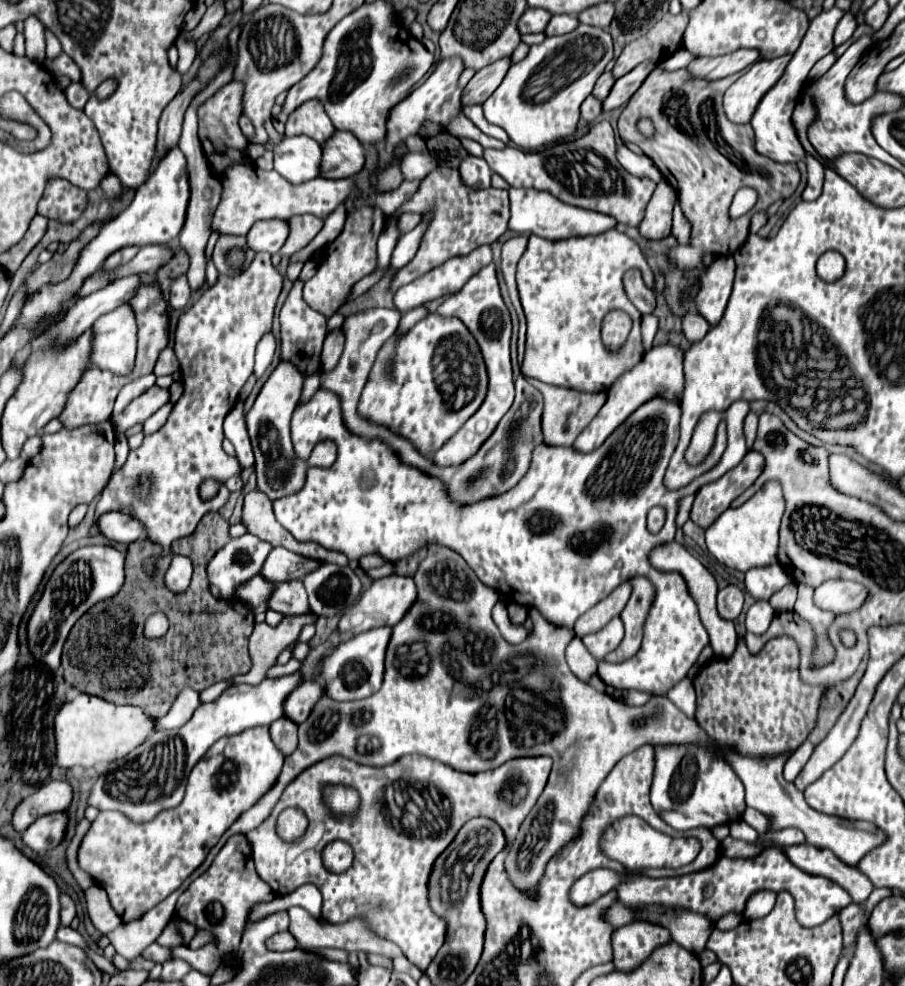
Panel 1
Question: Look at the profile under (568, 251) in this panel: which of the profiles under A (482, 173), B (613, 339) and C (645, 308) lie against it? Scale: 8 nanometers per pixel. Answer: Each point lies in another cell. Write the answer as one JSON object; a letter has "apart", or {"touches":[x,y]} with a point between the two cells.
{"A":"apart","B":{"touches":[628,333]},"C":{"touches":[626,291]}}

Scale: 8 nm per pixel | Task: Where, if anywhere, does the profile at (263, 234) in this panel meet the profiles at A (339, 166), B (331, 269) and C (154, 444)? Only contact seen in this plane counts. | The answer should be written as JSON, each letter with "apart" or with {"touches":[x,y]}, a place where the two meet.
{"A":"apart","B":"apart","C":{"touches":[264,251]}}

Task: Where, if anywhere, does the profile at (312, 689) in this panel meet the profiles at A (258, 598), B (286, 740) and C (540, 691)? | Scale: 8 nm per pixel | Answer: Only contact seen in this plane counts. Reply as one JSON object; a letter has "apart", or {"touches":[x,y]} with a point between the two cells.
{"A":"apart","B":{"touches":[290,719]},"C":{"touches":[311,710]}}

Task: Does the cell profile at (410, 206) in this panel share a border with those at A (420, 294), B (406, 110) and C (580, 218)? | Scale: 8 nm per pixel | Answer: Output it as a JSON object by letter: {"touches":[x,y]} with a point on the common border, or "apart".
{"A":{"touches":[441,264]},"B":"apart","C":{"touches":[509,209]}}

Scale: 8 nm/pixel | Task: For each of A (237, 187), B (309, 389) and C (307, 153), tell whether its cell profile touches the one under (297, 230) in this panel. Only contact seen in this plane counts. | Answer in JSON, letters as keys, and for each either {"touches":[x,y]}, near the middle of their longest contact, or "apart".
{"A":{"touches":[305,214]},"B":"apart","C":"apart"}

